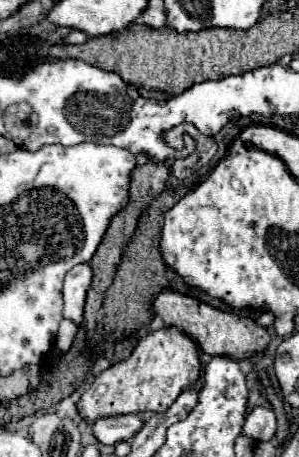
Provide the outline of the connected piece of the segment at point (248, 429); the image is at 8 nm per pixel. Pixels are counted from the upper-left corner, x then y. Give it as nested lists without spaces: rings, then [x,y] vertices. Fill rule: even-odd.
[[[255,407],[243,425],[243,435],[253,437],[255,441],[269,441],[275,435],[277,429],[277,419],[273,409],[267,407]]]

